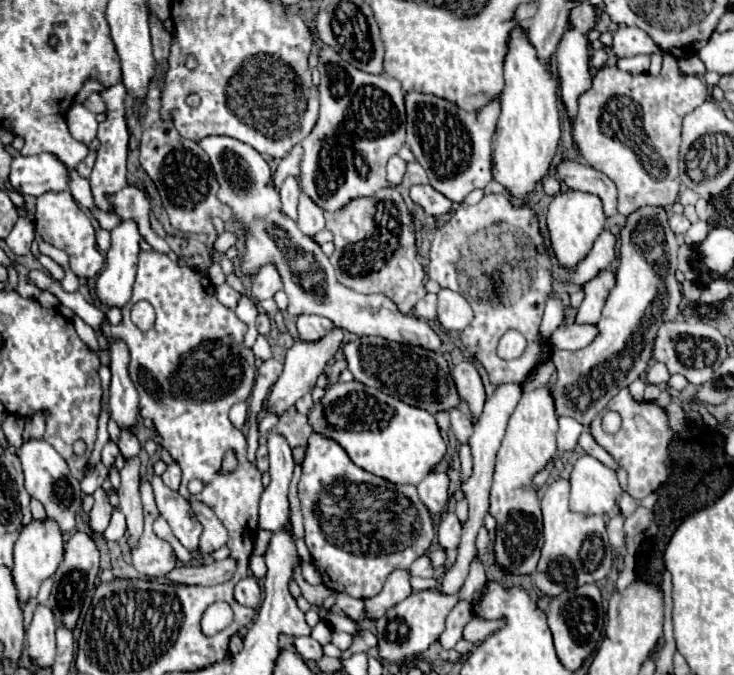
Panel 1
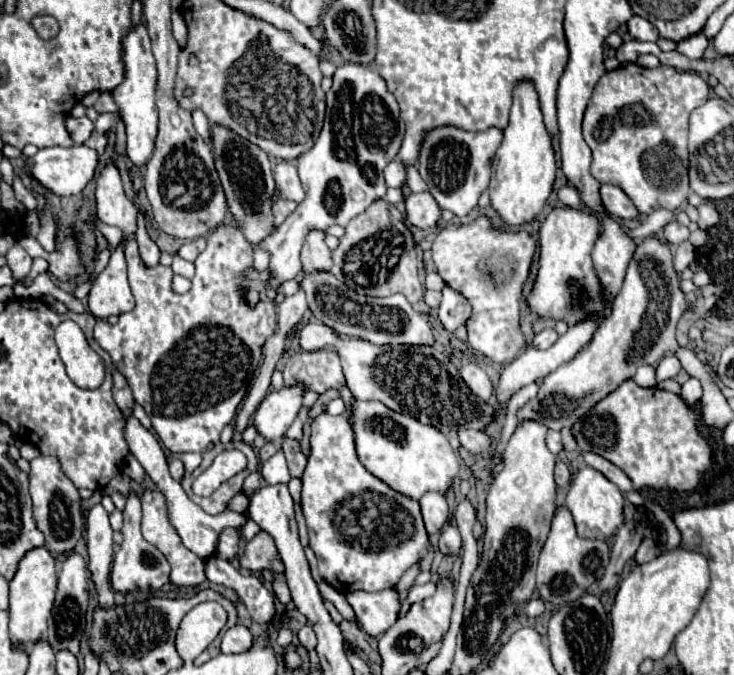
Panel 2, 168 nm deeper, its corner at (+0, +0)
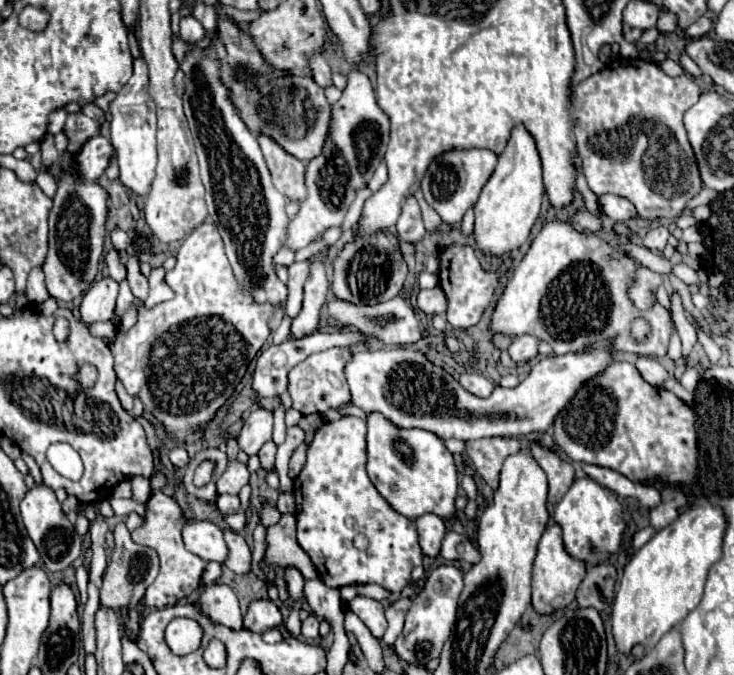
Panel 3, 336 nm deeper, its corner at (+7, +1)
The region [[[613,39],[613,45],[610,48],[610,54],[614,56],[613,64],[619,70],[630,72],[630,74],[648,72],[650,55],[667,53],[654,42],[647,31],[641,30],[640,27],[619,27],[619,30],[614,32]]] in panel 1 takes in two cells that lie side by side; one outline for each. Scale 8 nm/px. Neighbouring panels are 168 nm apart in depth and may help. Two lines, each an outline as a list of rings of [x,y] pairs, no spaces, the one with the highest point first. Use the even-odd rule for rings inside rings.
[[[636,26],[619,27],[613,34],[613,45],[610,54],[614,58],[625,58],[638,55],[665,55],[667,52],[662,50],[652,39],[647,31],[641,30]]]
[[[638,55],[625,58],[614,58],[613,64],[630,74],[643,74],[649,71],[649,66],[651,62],[650,55]]]

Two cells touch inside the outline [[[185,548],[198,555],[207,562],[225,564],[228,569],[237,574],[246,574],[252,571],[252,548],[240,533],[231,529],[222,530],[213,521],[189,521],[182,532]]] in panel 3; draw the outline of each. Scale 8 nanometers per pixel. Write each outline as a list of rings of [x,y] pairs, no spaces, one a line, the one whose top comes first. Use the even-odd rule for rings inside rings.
[[[189,521],[182,532],[185,548],[207,562],[225,564],[229,549],[224,530],[213,521]]]
[[[231,529],[224,530],[224,539],[229,556],[225,560],[225,566],[237,574],[246,574],[252,571],[252,548],[240,533]]]

